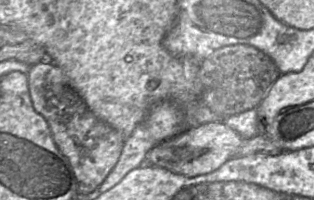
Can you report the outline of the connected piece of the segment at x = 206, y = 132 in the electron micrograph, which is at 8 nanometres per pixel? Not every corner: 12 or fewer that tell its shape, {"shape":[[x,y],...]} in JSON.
{"shape":[[224,121],[190,127],[143,165],[187,177],[236,157],[244,138]]}

